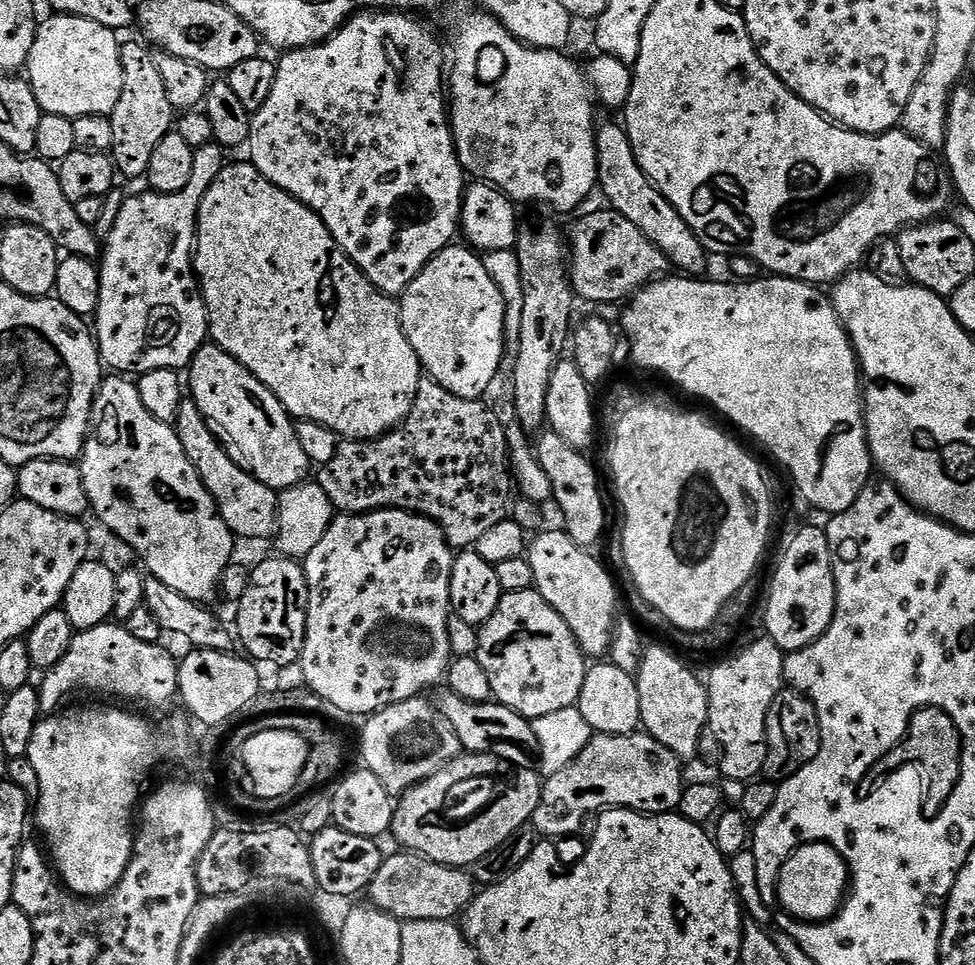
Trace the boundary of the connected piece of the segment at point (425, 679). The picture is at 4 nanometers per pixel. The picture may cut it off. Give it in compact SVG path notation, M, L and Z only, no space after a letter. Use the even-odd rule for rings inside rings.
M387 508L381 512L365 512L363 514L340 514L333 519L332 524L326 530L326 534L318 542L318 546L314 546L314 550L310 550L310 554L304 558L304 572L307 575L308 586L308 606L307 606L307 636L304 639L303 654L300 656L298 664L303 670L303 678L305 685L311 689L312 692L318 694L324 701L333 702L334 706L338 707L338 710L342 710L350 718L364 718L372 715L375 712L379 712L384 708L388 708L391 704L397 704L400 701L406 701L419 697L427 690L431 684L436 684L445 679L448 674L448 665L453 659L452 651L450 650L450 640L448 638L448 618L450 615L450 574L452 573L452 561L454 559L453 553L449 551L447 540L445 540L440 527L433 522L430 518L420 516L416 512L403 512L397 508ZM424 644L428 644L428 652L420 652L420 656L416 656L416 648L424 648Z

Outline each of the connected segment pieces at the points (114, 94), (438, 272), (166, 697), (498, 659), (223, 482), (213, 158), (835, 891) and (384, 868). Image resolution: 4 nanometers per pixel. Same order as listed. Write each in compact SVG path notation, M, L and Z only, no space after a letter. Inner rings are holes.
M49 15L49 20L36 29L34 46L30 46L26 79L34 90L34 98L38 98L41 115L38 122L38 142L35 155L49 162L59 162L66 154L76 151L74 142L74 126L72 120L77 116L111 117L114 106L118 106L118 98L122 98L122 58L120 57L121 37L113 29L98 26L98 22L90 22L90 18L77 16Z
M456 247L443 248L410 282L398 300L400 321L414 354L418 354L421 369L430 379L450 390L450 394L458 394L458 398L478 400L487 397L488 387L504 364L504 299L498 286L494 286L494 278L486 274L483 259L471 247Z
M109 622L99 624L85 632L77 631L76 637L70 642L70 648L57 665L43 673L44 681L38 684L40 693L40 711L52 714L61 707L60 703L71 692L97 692L100 696L121 696L132 704L141 704L144 708L164 708L178 692L178 660L168 656L163 643L142 642L134 638L123 623Z
M532 588L505 592L498 610L478 629L475 658L490 678L495 703L504 704L527 720L575 708L580 703L586 671L584 652L570 634L570 626L562 622L562 614Z
M191 398L185 399L174 425L180 435L186 458L200 475L200 481L208 493L216 500L216 509L232 531L232 535L244 540L271 541L278 531L278 496L271 488L258 482L237 461L230 458L218 437L206 426L206 418L198 410Z
M215 142L197 148L194 174L190 174L190 182L182 190L169 196L148 190L141 200L128 200L120 204L118 222L114 222L114 230L110 230L110 238L103 245L102 259L98 264L100 305L94 317L94 335L100 359L107 367L108 364L112 367L113 373L139 374L167 368L187 369L194 354L209 339L208 311L194 271L196 219L206 190L210 190L224 169L224 156L225 149Z
M800 840L788 856L784 856L784 864L776 868L776 884L772 884L772 892L776 892L776 900L772 900L772 924L784 920L792 920L792 924L800 924L800 928L824 928L836 924L840 920L842 905L852 900L852 892L856 892L856 872L848 868L848 856L832 844L832 840Z
M406 850L397 853L385 857L371 880L371 886L366 890L373 907L405 923L444 920L450 922L471 904L476 893L476 883L465 869L446 867L445 864L434 863L433 860Z

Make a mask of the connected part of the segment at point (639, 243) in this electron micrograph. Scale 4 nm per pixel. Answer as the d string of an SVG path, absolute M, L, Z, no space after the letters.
M611 210L604 212L592 212L589 216L584 216L572 228L570 232L570 279L572 290L581 301L589 300L592 304L616 304L627 301L636 295L641 288L647 288L654 280L659 280L665 275L664 271L669 271L670 265L667 256L634 222L622 218L622 214Z

